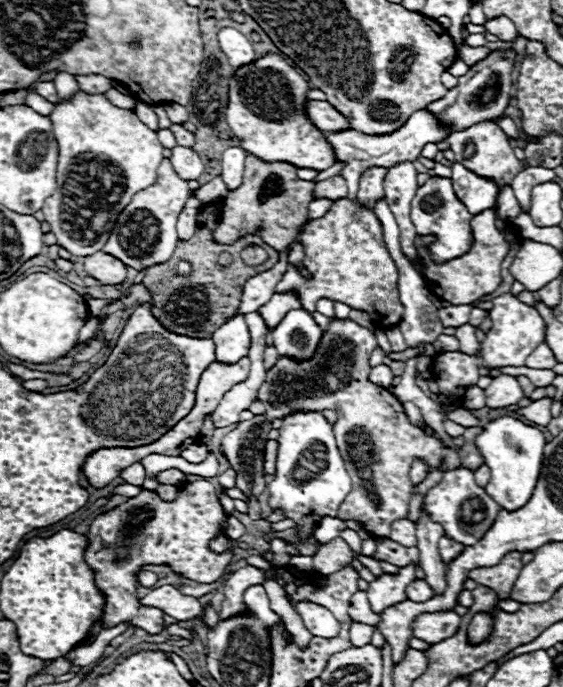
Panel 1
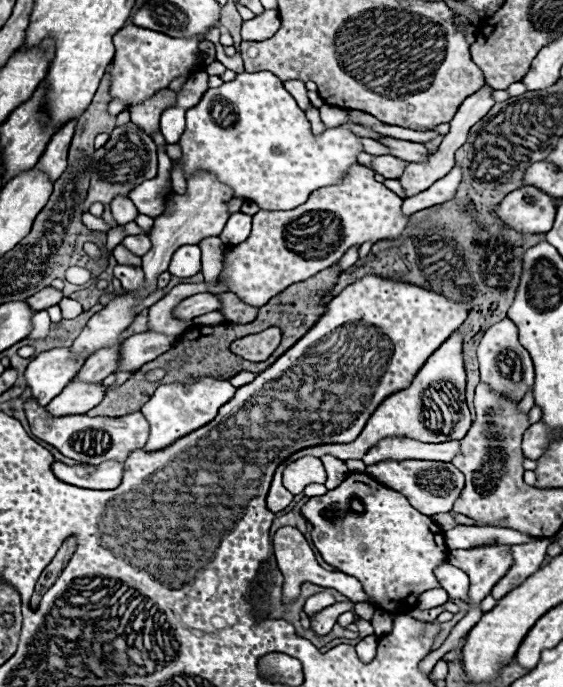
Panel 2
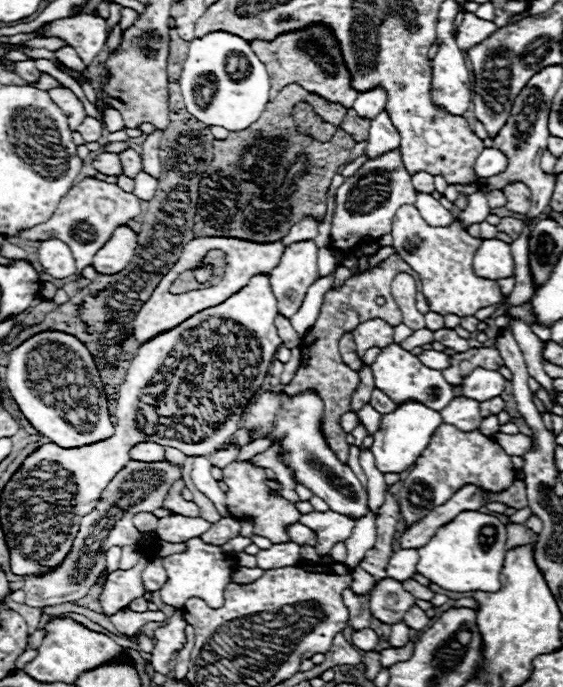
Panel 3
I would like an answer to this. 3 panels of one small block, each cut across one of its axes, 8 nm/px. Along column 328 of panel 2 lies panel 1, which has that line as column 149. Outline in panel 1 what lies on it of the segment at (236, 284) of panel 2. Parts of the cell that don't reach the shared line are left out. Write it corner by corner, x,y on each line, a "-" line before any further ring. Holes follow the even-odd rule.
164,158
158,166
158,178
154,186
134,194
130,206
126,206
126,210
122,210
122,214
118,216
118,222
114,224
112,234
102,250
106,254
114,254
114,258
120,258
120,262
126,262
126,266
132,266
136,270
166,262
178,242
176,220
186,200
188,200
188,182
182,182
182,178
174,174
170,160

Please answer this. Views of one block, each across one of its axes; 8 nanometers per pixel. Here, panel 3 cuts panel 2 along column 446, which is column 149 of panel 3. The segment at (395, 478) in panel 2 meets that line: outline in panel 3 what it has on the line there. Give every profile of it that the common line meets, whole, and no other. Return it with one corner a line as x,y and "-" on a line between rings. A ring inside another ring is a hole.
130,460
106,486
98,506
80,520
80,530
76,534
74,546
66,556
66,562
50,574
26,578
26,602
28,606
42,608
62,602
76,602
86,596
86,592
96,584
98,576
106,566
106,552
112,546
136,544
140,536
132,536
132,516
138,512
152,512
162,506
170,486
180,478
180,470
168,462
134,462

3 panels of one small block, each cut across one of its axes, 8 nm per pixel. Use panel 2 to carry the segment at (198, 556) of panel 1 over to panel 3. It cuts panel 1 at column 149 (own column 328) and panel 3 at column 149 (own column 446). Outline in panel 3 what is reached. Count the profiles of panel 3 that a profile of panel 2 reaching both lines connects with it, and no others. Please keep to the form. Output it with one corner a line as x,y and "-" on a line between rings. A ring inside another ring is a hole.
142,548
140,560
130,570
118,570
112,572
104,584
104,592
100,594
100,604
104,608
104,614
114,614
120,608
126,608
134,598
140,598
144,594
142,588
142,572
148,564
152,548

